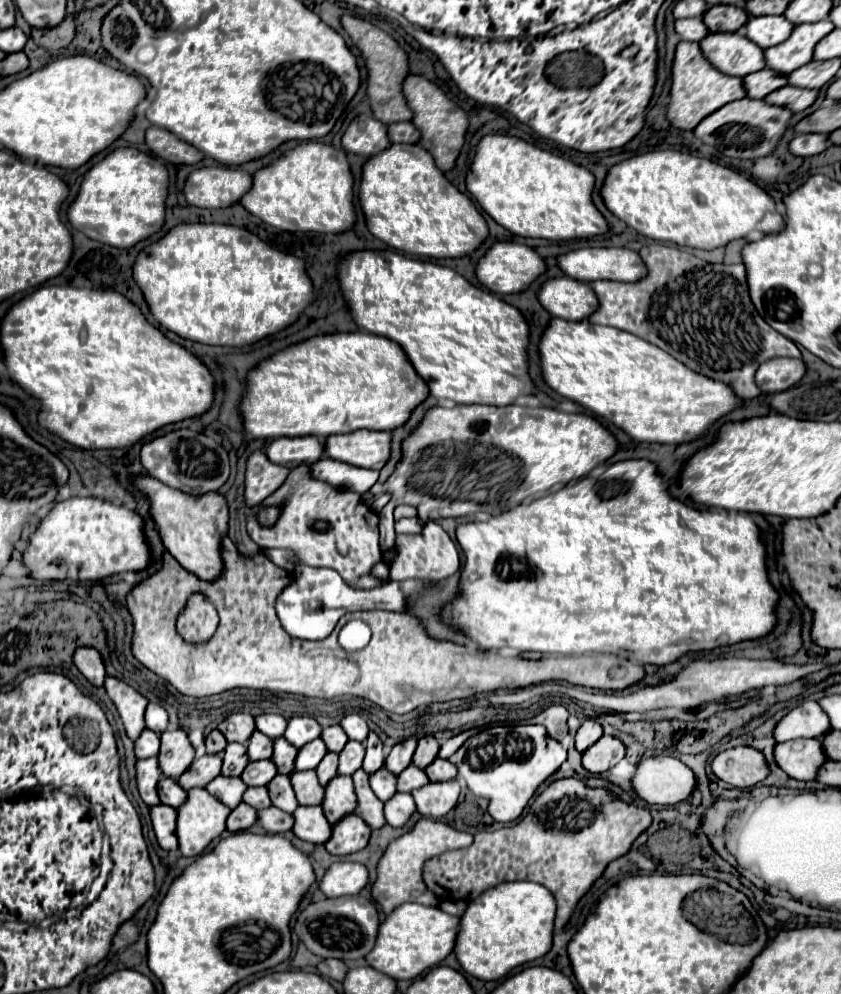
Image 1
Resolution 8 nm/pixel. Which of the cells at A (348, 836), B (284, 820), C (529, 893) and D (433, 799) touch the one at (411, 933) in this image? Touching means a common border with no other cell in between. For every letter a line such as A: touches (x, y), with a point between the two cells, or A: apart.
A: apart
B: apart
C: touches (455, 934)
D: apart

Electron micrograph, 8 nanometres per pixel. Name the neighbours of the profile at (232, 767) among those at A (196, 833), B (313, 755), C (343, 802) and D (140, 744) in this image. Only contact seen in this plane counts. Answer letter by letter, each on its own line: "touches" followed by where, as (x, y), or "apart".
A: apart
B: apart
C: apart
D: apart

